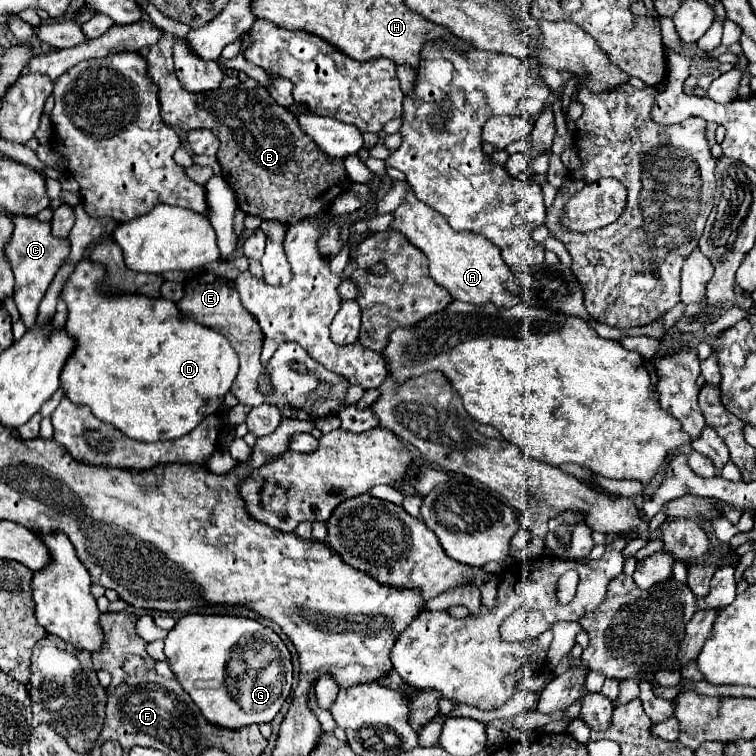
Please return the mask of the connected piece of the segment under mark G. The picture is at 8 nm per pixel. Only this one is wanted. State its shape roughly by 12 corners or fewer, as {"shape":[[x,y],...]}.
{"shape":[[184,615],[176,681],[222,729],[270,723],[292,659],[262,623]]}

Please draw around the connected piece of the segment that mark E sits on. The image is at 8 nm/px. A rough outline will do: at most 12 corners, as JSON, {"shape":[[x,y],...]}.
{"shape":[[200,273],[178,309],[240,357],[232,393],[258,407],[262,329],[232,281]]}

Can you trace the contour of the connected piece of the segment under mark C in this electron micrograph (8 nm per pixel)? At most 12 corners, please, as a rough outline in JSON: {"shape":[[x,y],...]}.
{"shape":[[12,217],[6,247],[26,323],[70,253],[50,223]]}

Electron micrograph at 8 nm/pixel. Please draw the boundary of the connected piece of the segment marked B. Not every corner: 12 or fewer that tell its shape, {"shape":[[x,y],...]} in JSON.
{"shape":[[174,37],[138,51],[160,117],[210,129],[246,215],[292,225],[350,187],[254,79],[186,93]]}

